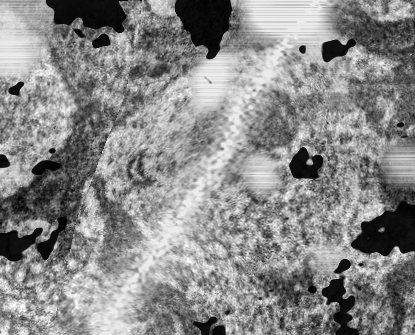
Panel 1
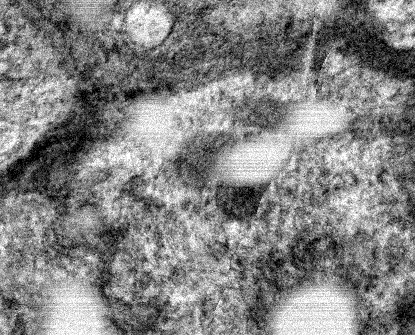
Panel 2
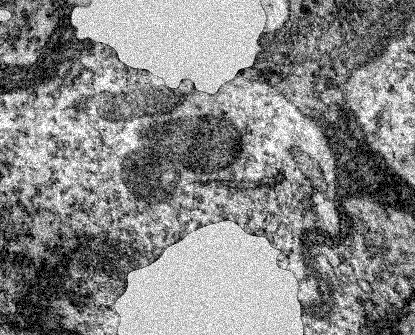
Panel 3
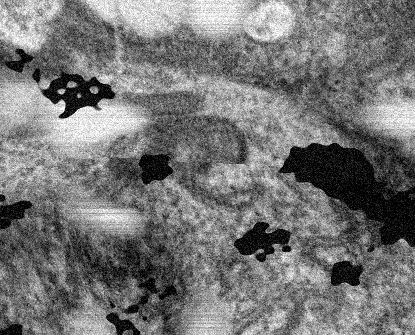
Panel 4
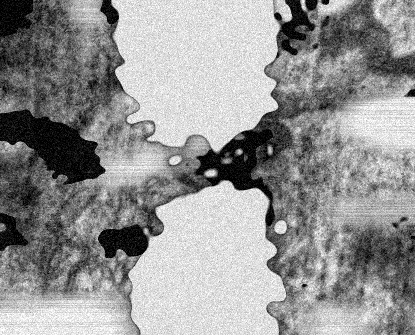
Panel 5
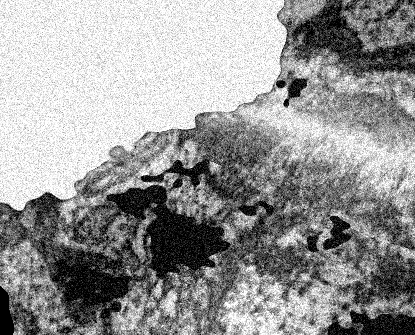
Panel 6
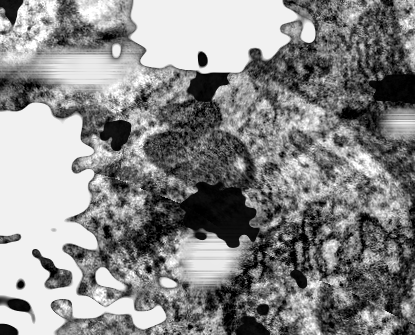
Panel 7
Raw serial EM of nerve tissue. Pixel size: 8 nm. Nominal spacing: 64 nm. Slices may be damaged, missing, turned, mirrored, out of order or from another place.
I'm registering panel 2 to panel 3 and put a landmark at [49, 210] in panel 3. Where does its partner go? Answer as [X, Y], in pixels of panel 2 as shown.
[371, 197]

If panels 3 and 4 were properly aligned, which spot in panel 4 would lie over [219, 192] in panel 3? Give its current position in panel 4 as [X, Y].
[194, 194]

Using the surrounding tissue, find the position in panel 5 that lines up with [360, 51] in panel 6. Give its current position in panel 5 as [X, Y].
[393, 52]

